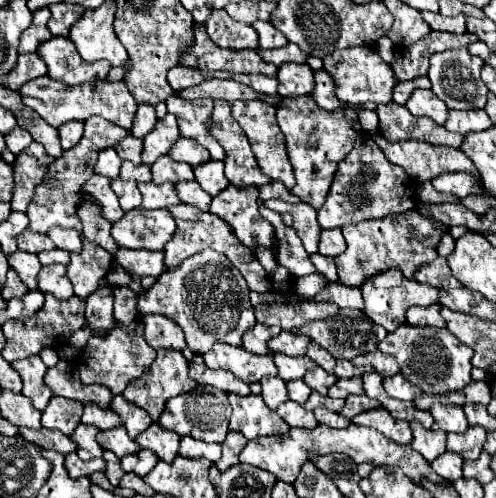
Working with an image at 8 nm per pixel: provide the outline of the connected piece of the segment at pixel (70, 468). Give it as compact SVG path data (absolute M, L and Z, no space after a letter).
M75 452L65 456L65 470L71 478L81 478L81 476L91 476L93 472L105 472L105 460L103 458L93 458L93 460L81 460Z

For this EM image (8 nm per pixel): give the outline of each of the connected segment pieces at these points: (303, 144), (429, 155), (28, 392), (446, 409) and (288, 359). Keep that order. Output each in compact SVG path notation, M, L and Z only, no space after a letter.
M293 96L283 98L277 106L277 120L279 128L285 134L285 146L289 160L293 164L296 180L291 192L301 200L311 204L315 210L319 210L327 198L329 186L333 182L333 176L337 172L337 164L345 160L345 156L353 150L353 144L357 140L357 112L353 108L337 108L337 110L323 110L315 104L315 100L305 96Z
M377 132L371 134L371 138L377 146L381 146L389 162L401 166L417 182L433 180L437 174L445 172L473 172L479 178L473 162L469 162L461 150L433 146L427 142L389 142Z
M29 356L29 358L23 358L23 360L15 360L11 366L19 372L19 376L23 380L21 394L31 398L31 402L37 410L45 410L45 406L47 406L47 402L51 400L53 394L43 382L47 366L41 362L41 358Z
M437 404L437 406L431 406L429 412L431 412L431 416L435 418L435 422L433 422L433 430L461 432L461 430L467 430L467 426L469 426L461 406Z
M275 354L275 366L279 370L279 376L289 382L295 378L303 378L307 370L315 366L315 362L307 356L287 356L287 354Z

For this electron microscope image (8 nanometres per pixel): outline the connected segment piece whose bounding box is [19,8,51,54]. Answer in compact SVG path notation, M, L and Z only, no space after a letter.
M41 8L33 12L33 22L31 26L21 34L21 42L19 42L19 54L25 52L35 52L37 46L45 40L51 38L49 28L47 28L47 20L49 20L49 10Z

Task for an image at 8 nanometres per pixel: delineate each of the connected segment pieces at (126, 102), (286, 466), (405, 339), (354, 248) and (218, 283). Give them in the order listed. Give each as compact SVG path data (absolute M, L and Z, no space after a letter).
M41 76L41 78L29 80L19 90L19 94L21 94L23 104L33 108L53 128L57 128L65 122L71 122L71 120L85 122L91 116L101 116L101 118L125 128L127 132L131 132L133 118L137 112L137 102L129 94L123 80L119 80L119 82L107 82L107 80L105 82L85 82L85 84L77 84L77 86L67 86L65 82L57 82L49 76Z
M351 424L345 430L333 430L329 426L317 426L313 430L291 428L287 434L255 438L255 440L247 442L247 446L239 458L243 464L251 464L255 468L271 472L277 480L293 482L299 475L299 468L307 462L309 454L333 454L333 452L343 452L349 458L353 458L357 464L375 462L377 466L399 466L409 478L413 478L413 482L419 482L423 476L427 476L433 482L443 480L441 476L433 474L433 468L429 466L429 462L425 462L425 458L421 458L421 454L417 454L411 446L401 446L401 444L385 438L377 430L357 426L357 424Z
M401 324L395 332L389 332L385 336L385 340L379 344L379 350L385 354L393 354L405 378L409 378L409 382L413 382L427 394L455 392L471 382L473 350L453 338L449 330L415 328L409 324Z
M417 210L345 226L343 236L347 240L347 250L335 258L339 278L347 286L361 286L365 278L387 268L399 268L407 278L413 278L413 272L421 264L437 258L437 242L447 230L447 226L441 226L441 222L417 214Z
M203 250L187 258L177 270L165 272L137 300L139 314L165 314L185 332L185 342L193 352L209 352L215 342L241 346L241 336L255 324L249 302L249 288L241 272L219 252Z

